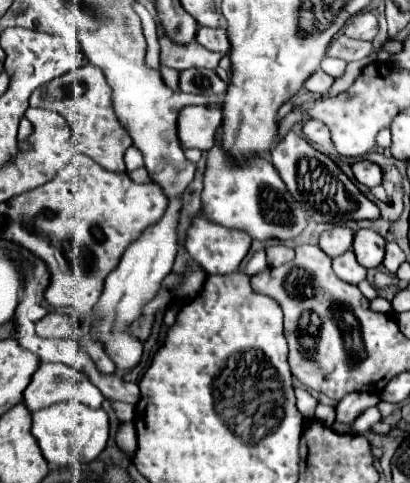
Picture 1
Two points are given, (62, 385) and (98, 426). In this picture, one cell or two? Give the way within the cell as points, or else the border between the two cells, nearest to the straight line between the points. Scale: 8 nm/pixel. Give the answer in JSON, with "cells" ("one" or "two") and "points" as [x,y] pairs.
{"cells":"two","points":[[32,413],[67,401],[80,401],[83,405],[95,409],[102,407]]}

